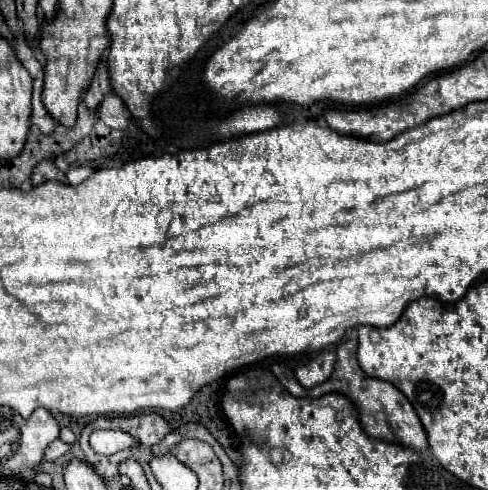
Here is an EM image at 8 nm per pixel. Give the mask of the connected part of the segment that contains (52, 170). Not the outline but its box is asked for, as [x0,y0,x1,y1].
[32,162,58,186]

